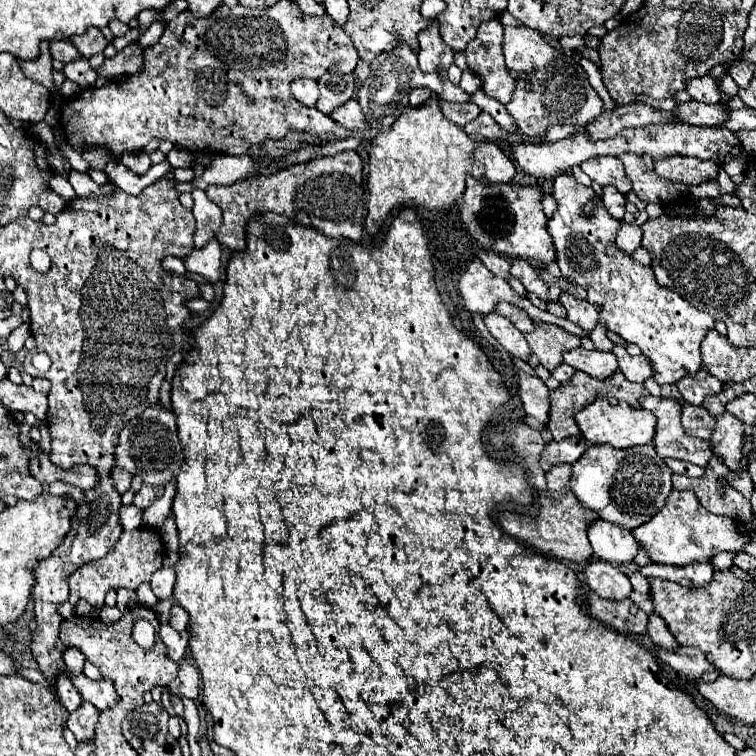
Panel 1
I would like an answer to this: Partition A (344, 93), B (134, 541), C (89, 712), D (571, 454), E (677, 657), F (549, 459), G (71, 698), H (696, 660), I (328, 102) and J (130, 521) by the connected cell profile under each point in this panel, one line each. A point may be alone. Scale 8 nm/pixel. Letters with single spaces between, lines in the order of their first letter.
A I
B
C
D F
E H
G
J

